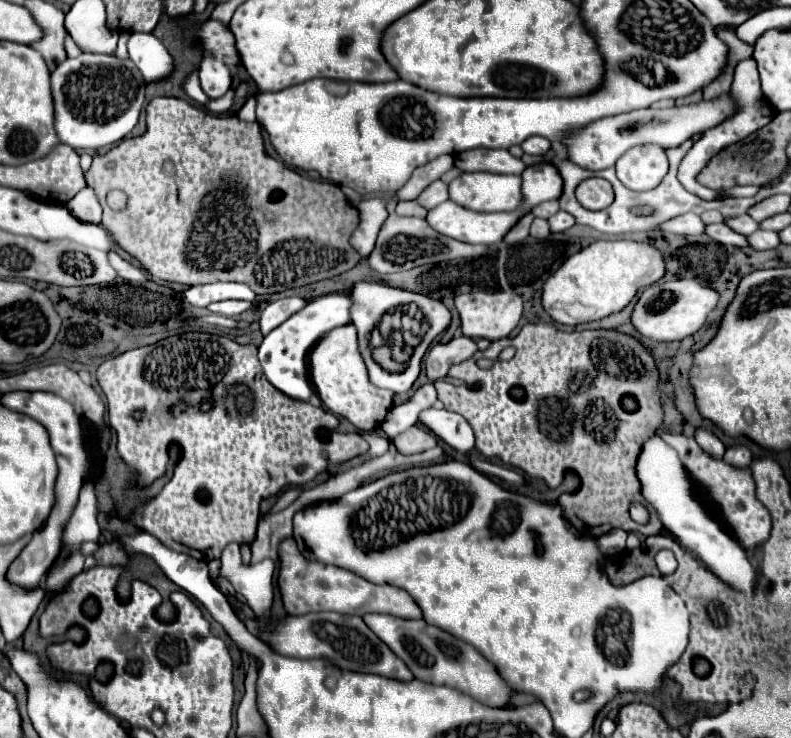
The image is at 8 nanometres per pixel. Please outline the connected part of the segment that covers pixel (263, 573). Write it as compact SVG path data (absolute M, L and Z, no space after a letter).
M231 543L221 554L219 576L229 580L237 594L245 596L257 618L271 612L273 606L273 568L275 562L265 558L257 564L241 562L240 545Z

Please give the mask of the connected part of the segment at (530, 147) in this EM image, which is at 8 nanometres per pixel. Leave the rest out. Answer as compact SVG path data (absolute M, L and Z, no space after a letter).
M531 136L531 138L527 138L527 140L521 144L521 148L523 148L523 152L525 152L525 154L537 154L537 156L541 156L541 154L549 152L551 144L549 144L549 140L547 140L547 138Z

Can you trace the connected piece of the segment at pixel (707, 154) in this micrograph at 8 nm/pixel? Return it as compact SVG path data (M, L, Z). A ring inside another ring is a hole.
M753 58L745 59L737 64L734 71L733 84L731 84L731 98L739 104L737 110L735 110L735 114L731 116L731 120L723 120L721 124L717 124L717 126L705 130L705 132L701 134L701 138L693 144L693 148L687 152L687 156L683 158L683 162L681 162L681 166L679 166L679 182L685 186L685 190L689 190L691 194L695 194L695 196L699 196L699 198L703 198L703 200L713 200L713 198L719 196L752 197L756 195L760 189L759 186L754 185L735 186L730 189L730 192L722 191L718 193L705 186L701 186L701 184L697 182L697 176L699 176L699 172L707 166L709 158L713 158L719 150L723 150L723 148L727 148L727 146L731 146L731 144L743 140L743 138L749 136L751 132L755 132L755 130L767 126L767 124L773 120L775 110L773 110L773 106L765 106L765 96L759 92L759 72Z

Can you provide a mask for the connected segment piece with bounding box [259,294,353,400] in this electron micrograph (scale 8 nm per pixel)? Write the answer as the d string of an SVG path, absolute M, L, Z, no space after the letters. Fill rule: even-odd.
M327 294L327 296L315 298L303 310L299 310L289 320L285 320L275 330L271 330L259 346L259 362L263 366L267 380L295 400L309 400L309 396L313 394L309 372L307 372L309 350L323 332L351 322L351 306L353 304L349 294Z

